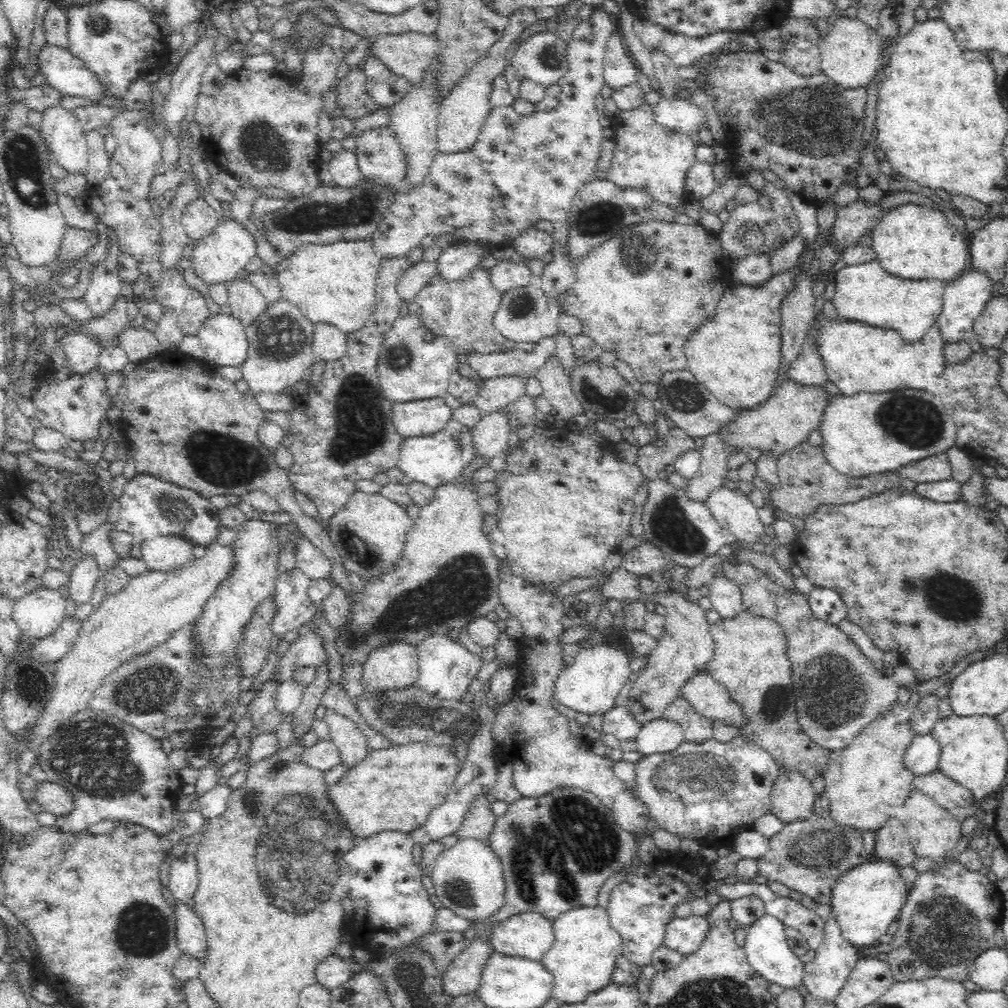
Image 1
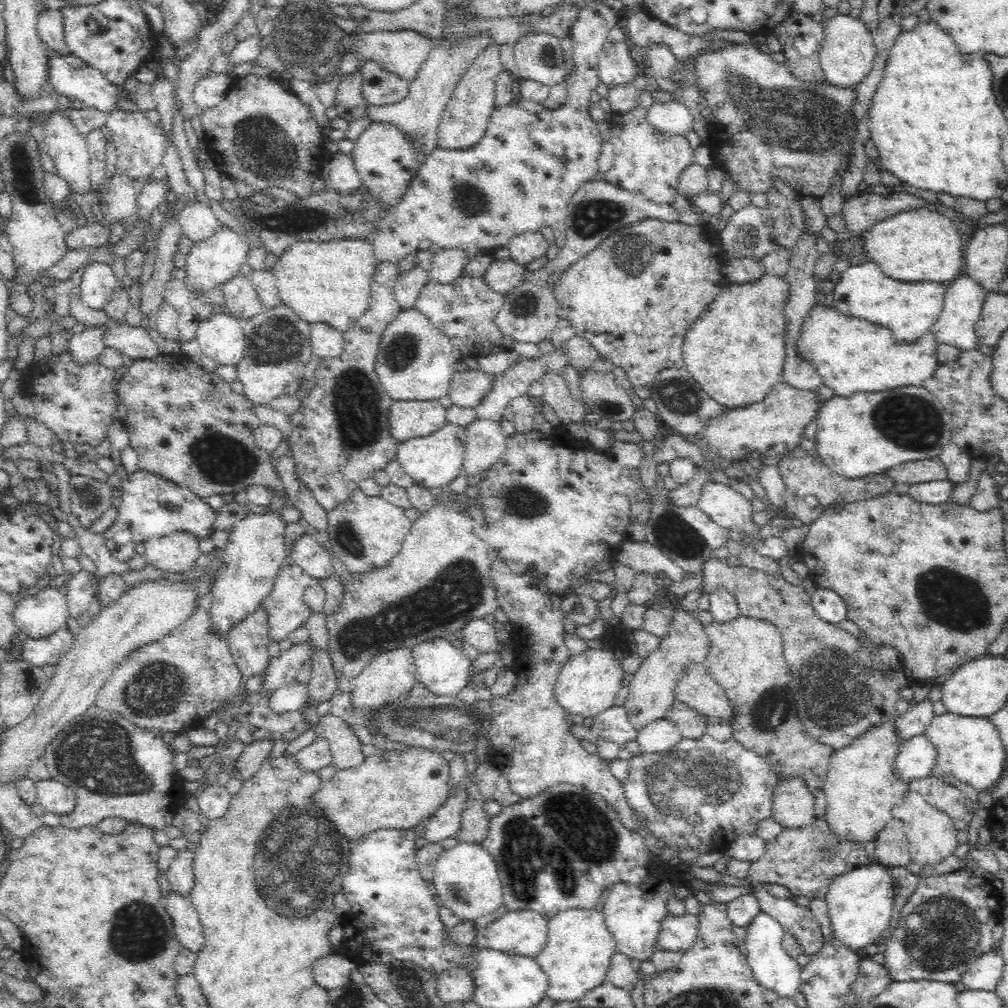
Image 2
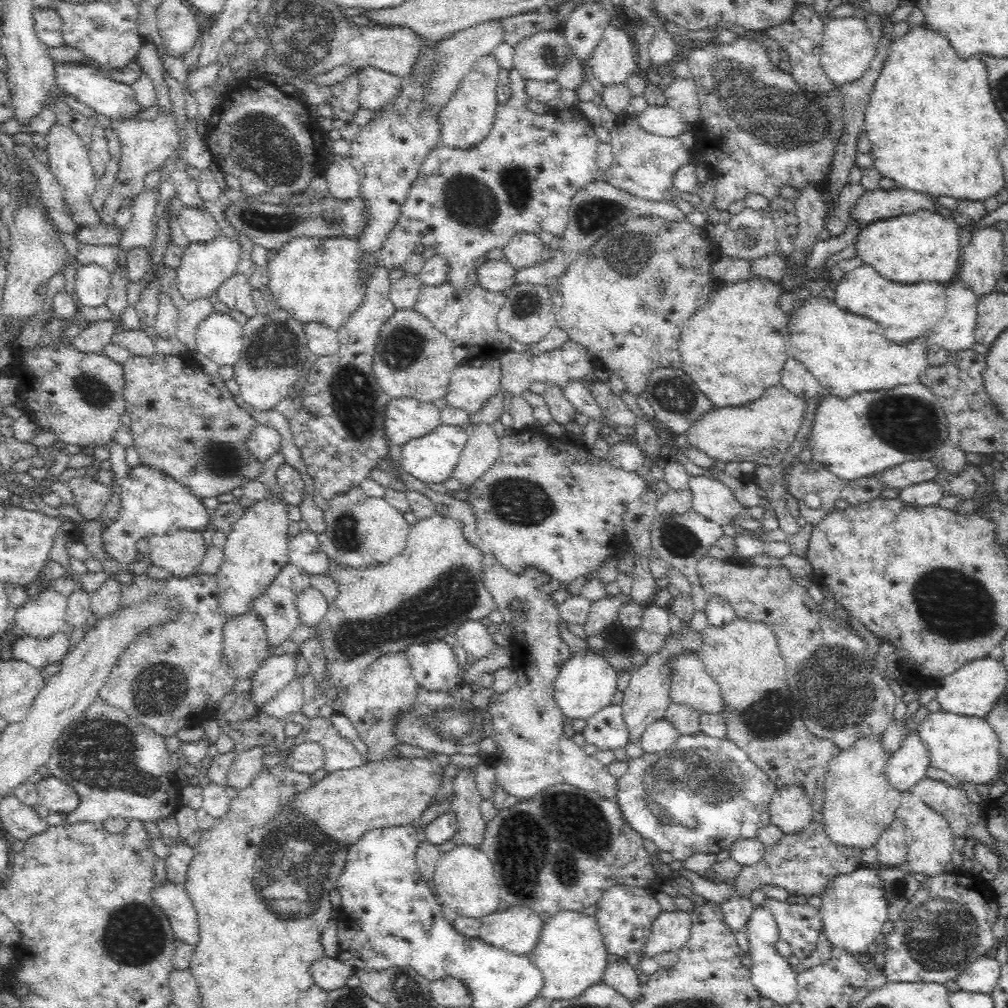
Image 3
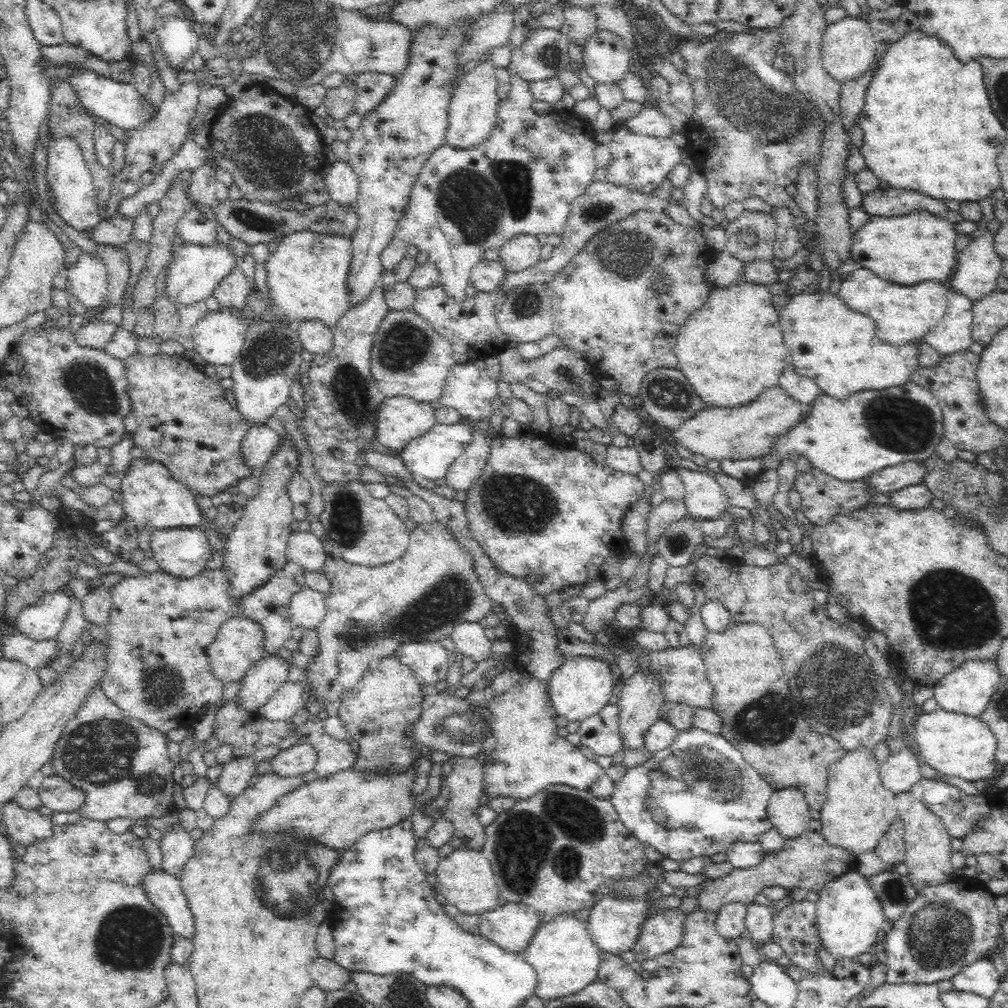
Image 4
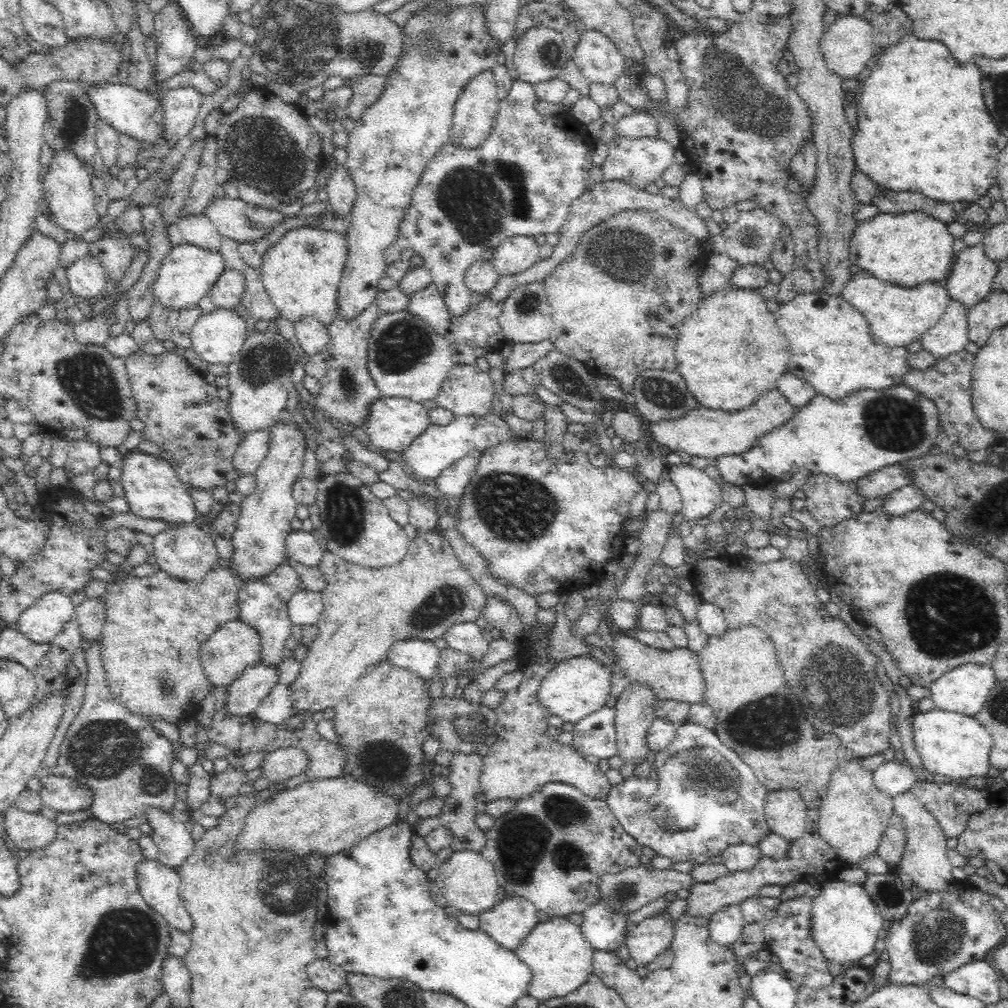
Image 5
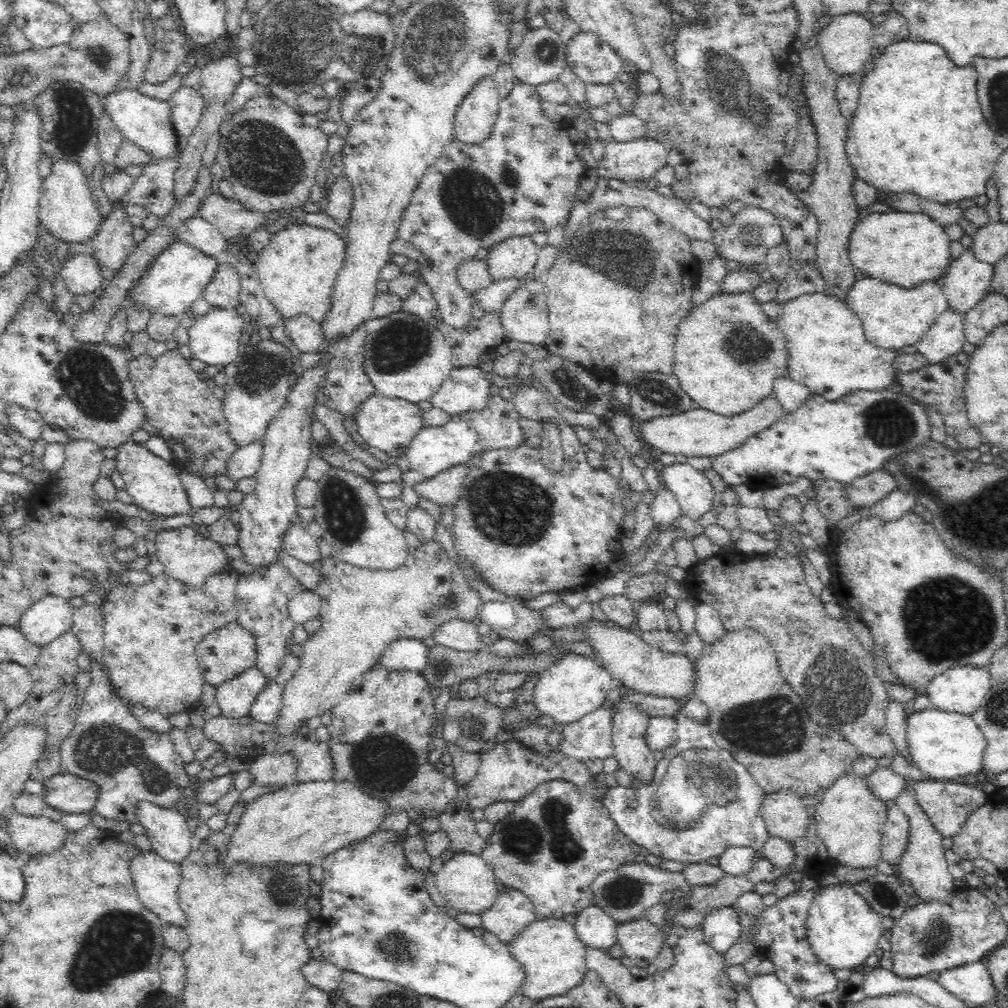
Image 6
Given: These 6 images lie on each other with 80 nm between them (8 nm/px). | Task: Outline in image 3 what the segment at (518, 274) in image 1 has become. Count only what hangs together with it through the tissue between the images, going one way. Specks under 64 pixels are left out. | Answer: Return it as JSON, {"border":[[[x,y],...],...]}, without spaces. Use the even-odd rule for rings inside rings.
{"border":[[[505,258],[489,260],[476,269],[478,284],[490,292],[505,293],[516,285],[516,267]]]}

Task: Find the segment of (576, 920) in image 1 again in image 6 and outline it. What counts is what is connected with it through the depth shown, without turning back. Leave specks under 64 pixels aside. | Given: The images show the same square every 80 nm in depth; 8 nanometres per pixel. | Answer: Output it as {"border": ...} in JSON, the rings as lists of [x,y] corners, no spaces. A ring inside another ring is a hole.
{"border":[[[563,919],[536,920],[508,945],[510,952],[526,969],[526,980],[520,994],[539,1001],[570,992],[584,980],[586,948],[576,934],[575,926]]]}

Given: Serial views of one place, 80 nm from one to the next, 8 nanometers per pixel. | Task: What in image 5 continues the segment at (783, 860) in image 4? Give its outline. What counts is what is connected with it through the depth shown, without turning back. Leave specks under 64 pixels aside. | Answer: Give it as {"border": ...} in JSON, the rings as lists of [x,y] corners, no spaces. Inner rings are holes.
{"border":[[[815,818],[810,820],[802,838],[790,841],[789,844],[790,848],[784,858],[772,859],[762,855],[760,861],[750,870],[728,871],[726,876],[712,882],[695,882],[684,894],[687,899],[685,914],[708,918],[723,906],[741,904],[744,900],[757,896],[762,886],[790,886],[794,882],[808,882],[814,888],[821,888],[828,881],[834,880],[842,868],[848,866],[846,862],[841,861],[838,852],[821,838]]]}

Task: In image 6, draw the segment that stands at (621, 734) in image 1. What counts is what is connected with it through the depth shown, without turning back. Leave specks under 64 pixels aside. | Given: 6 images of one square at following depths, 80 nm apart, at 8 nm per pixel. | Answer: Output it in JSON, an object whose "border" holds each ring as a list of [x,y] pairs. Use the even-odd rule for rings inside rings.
{"border":[[[612,707],[597,708],[572,724],[565,725],[558,747],[572,758],[604,760],[614,754]]]}

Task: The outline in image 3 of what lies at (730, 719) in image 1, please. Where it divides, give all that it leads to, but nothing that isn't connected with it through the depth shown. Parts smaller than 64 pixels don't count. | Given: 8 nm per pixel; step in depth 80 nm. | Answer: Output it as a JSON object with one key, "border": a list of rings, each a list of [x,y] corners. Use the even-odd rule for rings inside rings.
{"border":[[[686,654],[672,662],[670,700],[703,714],[724,712],[722,691],[705,671],[705,664],[698,654]]]}

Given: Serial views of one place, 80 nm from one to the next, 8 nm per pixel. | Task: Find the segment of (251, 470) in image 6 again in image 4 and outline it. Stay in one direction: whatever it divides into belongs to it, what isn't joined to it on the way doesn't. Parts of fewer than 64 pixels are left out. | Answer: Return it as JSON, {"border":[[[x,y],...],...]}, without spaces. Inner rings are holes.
{"border":[[[258,423],[251,426],[241,443],[241,452],[254,470],[262,470],[281,446],[279,434],[269,424]]]}

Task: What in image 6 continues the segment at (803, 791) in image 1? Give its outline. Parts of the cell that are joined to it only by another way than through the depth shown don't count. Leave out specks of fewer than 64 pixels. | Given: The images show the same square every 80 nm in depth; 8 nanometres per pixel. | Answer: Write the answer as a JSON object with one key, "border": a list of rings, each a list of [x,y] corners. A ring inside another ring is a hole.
{"border":[[[792,789],[767,794],[761,807],[768,834],[793,845],[801,840],[812,822],[811,811]]]}

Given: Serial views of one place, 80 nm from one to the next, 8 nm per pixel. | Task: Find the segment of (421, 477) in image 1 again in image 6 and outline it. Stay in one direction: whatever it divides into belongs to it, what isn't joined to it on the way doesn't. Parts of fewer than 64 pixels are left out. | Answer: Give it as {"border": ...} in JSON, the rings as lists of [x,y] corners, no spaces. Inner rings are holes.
{"border":[[[500,395],[490,396],[488,406],[482,412],[468,412],[450,417],[444,426],[424,427],[410,442],[405,456],[409,470],[420,472],[427,479],[434,478],[443,470],[456,464],[468,463],[476,455],[486,450],[515,448],[522,446],[527,440],[519,426],[519,414],[514,403]]]}

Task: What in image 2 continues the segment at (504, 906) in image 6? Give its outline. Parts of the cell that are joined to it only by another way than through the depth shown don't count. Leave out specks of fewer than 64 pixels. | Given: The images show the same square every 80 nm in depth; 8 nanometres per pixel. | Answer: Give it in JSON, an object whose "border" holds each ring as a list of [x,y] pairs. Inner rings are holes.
{"border":[[[516,910],[502,916],[475,936],[477,948],[535,959],[546,948],[548,921],[532,910]]]}

